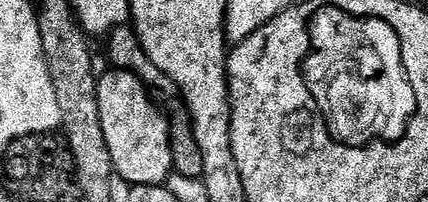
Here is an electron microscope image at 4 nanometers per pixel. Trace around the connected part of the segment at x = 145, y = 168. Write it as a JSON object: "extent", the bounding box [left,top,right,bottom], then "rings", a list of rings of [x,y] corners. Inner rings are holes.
{"extent":[97,68,174,186],"rings":[[[112,68],[105,71],[101,76],[106,80],[104,86],[98,86],[97,90],[98,107],[101,112],[106,112],[106,117],[101,118],[102,131],[105,132],[105,136],[116,138],[114,144],[120,142],[122,138],[126,138],[126,140],[134,142],[134,148],[136,148],[136,142],[138,142],[138,154],[136,154],[136,150],[124,152],[124,150],[116,150],[116,146],[114,146],[114,152],[122,154],[122,160],[118,156],[112,159],[115,173],[120,178],[122,176],[127,181],[126,184],[130,186],[163,185],[174,170],[174,167],[172,167],[174,156],[170,146],[170,138],[164,136],[160,139],[158,146],[150,146],[152,144],[152,128],[158,130],[158,126],[161,126],[160,118],[164,115],[163,111],[154,106],[148,96],[147,87],[135,73]],[[124,108],[126,108],[127,114],[124,119],[125,125],[121,125],[118,120],[118,110],[124,112]],[[110,116],[116,116],[116,120],[110,122]],[[124,154],[126,154],[126,158],[124,158]]]}

